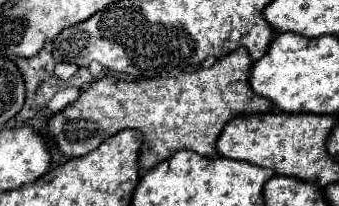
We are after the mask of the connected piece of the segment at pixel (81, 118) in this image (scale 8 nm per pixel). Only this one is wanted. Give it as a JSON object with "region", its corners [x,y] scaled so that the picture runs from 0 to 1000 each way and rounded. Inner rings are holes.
{"region":[[[702,233],[696,252],[637,291],[619,330],[584,330],[578,350],[507,379],[419,398],[366,398],[330,369],[295,379],[254,427],[248,466],[224,505],[206,505],[147,583],[147,660],[195,757],[248,757],[354,631],[413,631],[431,689],[413,738],[419,825],[466,806],[525,728],[572,728],[596,757],[631,767],[637,680],[667,592],[708,553],[773,553],[802,534],[791,485],[755,466],[743,427],[732,427],[732,350],[743,311],[732,243]]]}

